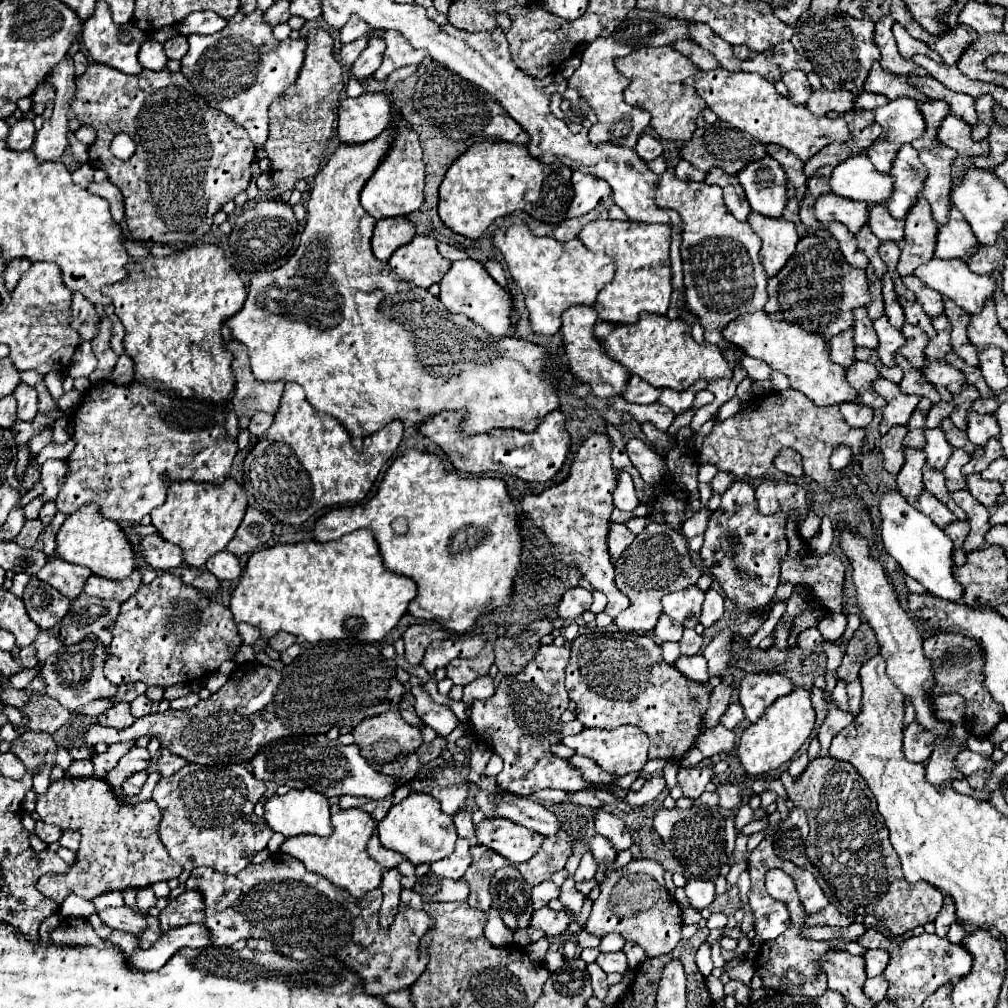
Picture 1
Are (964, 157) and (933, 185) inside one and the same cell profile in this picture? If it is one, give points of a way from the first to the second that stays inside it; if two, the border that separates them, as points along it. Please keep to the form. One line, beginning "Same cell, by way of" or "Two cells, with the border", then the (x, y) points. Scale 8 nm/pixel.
Two cells, with the border (940, 145), (952, 148), (952, 150), (955, 150), (958, 153), (957, 158), (953, 161), (951, 165), (951, 176), (953, 178), (953, 183)

